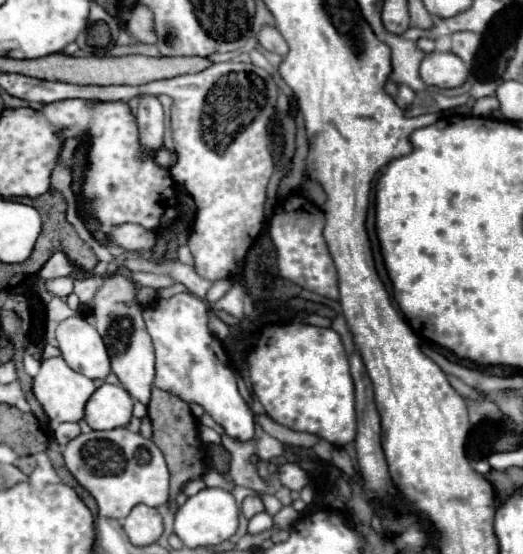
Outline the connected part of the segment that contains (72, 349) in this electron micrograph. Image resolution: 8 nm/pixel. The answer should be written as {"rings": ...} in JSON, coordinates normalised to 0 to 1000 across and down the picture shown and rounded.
{"rings":[[[132,574],[109,592],[113,632],[124,653],[166,682],[205,682],[212,650],[197,610],[163,574]]]}

